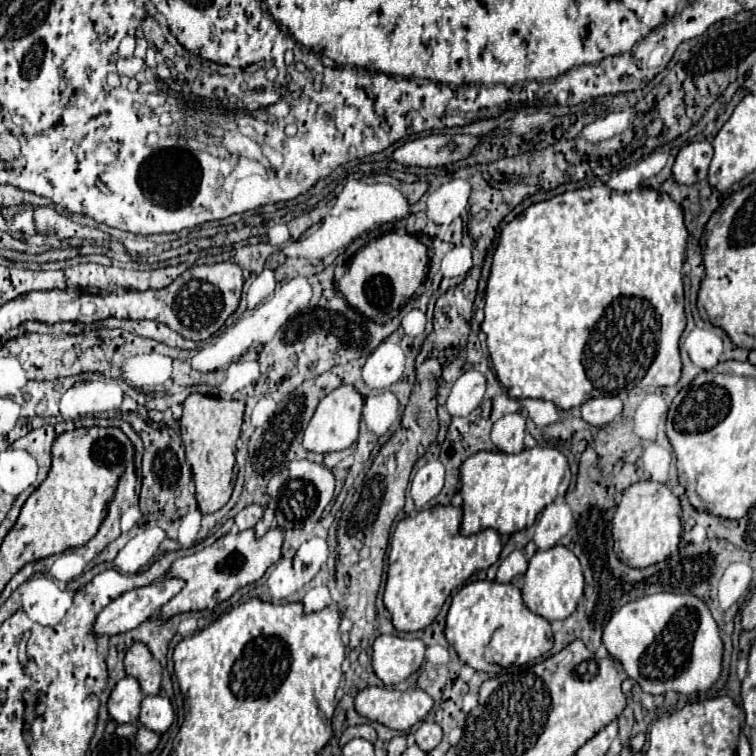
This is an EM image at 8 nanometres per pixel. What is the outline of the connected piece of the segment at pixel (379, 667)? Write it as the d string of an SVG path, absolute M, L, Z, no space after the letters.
M379 635L373 643L373 669L385 685L405 681L425 661L425 643L421 639L401 639Z

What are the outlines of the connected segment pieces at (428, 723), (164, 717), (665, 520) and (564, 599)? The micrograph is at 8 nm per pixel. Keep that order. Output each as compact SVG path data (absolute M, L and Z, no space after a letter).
M425 719L413 735L415 735L417 745L427 753L441 743L441 727L433 719Z
M163 695L155 697L145 697L141 703L141 713L139 713L139 723L155 733L165 733L171 723L173 723L173 707L171 701Z
M639 481L623 491L623 497L613 515L613 541L617 557L629 567L649 567L665 561L679 547L681 535L681 505L679 499L661 483Z
M555 545L547 551L537 551L531 561L529 561L529 569L525 571L523 575L523 601L525 605L545 617L547 621L555 621L555 619L567 619L581 595L583 595L583 571L581 571L581 565L579 565L579 559L563 545Z

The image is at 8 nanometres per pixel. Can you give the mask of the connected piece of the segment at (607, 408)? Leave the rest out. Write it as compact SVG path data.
M593 397L581 405L581 419L589 425L603 427L619 417L623 411L623 403L619 397Z

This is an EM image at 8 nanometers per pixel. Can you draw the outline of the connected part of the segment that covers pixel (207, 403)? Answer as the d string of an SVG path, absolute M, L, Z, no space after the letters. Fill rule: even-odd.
M193 393L183 403L181 437L185 446L186 461L191 463L192 479L195 483L195 497L201 513L219 511L233 493L233 469L235 469L235 443L241 433L243 423L243 401L225 401L217 397L207 397L201 393Z

